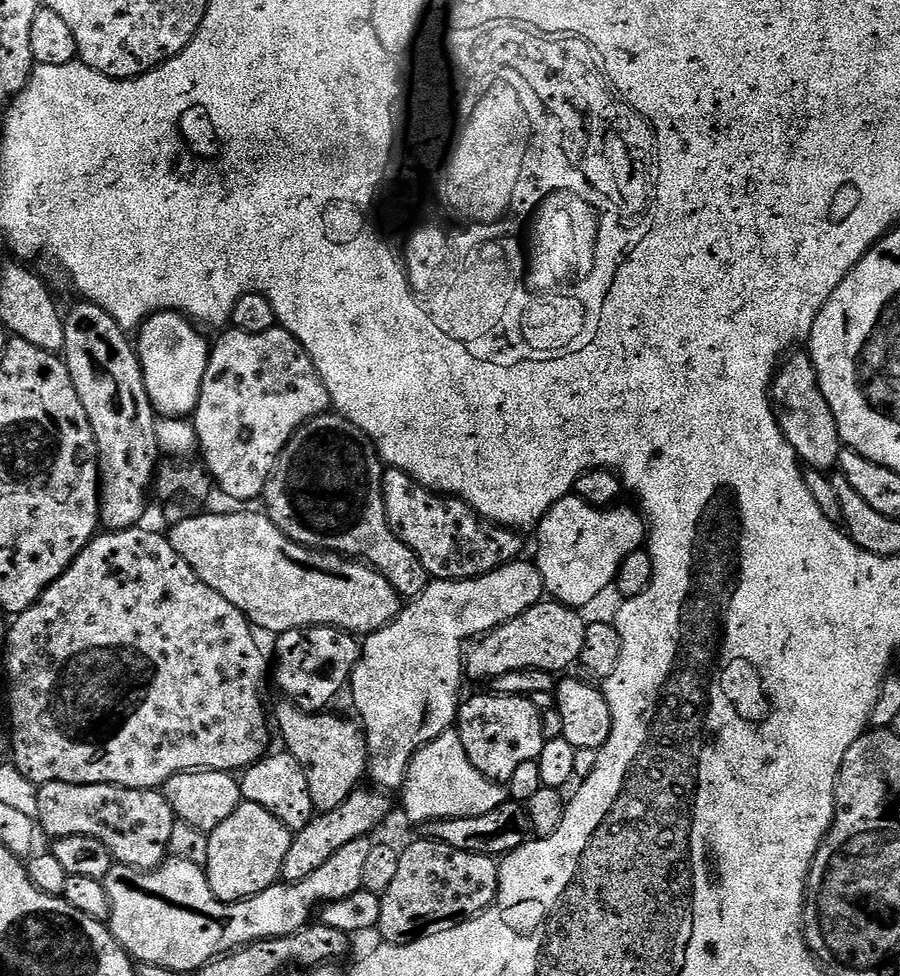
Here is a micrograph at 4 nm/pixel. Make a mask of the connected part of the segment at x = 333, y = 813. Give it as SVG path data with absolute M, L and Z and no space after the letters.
M367 787L357 788L350 794L350 798L346 798L346 802L342 802L342 806L313 815L303 830L298 830L293 835L290 851L286 853L286 862L282 862L280 871L283 883L297 884L310 878L310 874L314 874L314 870L318 870L322 862L334 858L334 854L342 850L342 846L350 846L352 840L371 837L375 828L380 828L387 822L388 815L392 812L392 800L388 797L391 795L387 791Z

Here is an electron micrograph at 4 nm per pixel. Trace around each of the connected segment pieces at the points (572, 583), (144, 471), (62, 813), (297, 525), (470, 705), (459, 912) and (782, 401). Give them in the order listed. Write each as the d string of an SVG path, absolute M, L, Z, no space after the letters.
M569 494L563 496L536 525L534 563L542 574L545 593L555 603L584 610L587 604L594 603L607 588L615 585L622 562L645 547L643 515L635 507L618 507L596 507L578 495Z
M79 302L72 309L67 309L64 316L64 350L62 359L64 365L68 367L70 378L74 382L74 390L78 390L78 398L82 402L82 410L86 410L86 418L90 418L90 426L94 430L94 438L98 446L98 454L100 455L100 522L107 531L121 532L127 528L135 528L141 523L140 520L144 516L144 511L148 508L148 492L153 491L154 481L158 475L158 465L161 463L162 455L158 446L158 439L155 433L155 424L158 419L158 413L152 407L148 391L144 385L144 370L140 367L140 358L136 354L133 341L128 341L129 333L118 326L118 322L114 322L114 318L110 318L110 314L106 314L106 310L102 310L102 306L90 304L87 302Z
M50 782L49 784L41 784L37 787L38 812L35 819L38 821L39 831L45 832L48 838L59 838L61 836L85 836L86 838L98 838L98 842L102 842L102 846L106 846L106 850L110 850L113 861L117 865L125 868L139 868L141 870L151 870L159 868L168 856L168 847L170 846L170 834L177 824L176 815L172 812L170 802L166 802L163 791L155 788L123 788L117 784L71 784L70 782Z
M339 414L315 416L284 447L264 487L262 504L274 526L296 544L363 558L369 568L394 586L401 598L420 596L430 577L418 554L399 540L386 518L380 485L384 470L375 446L358 426Z
M472 696L463 701L460 711L456 713L455 731L459 732L462 738L462 747L466 750L466 758L474 766L474 770L482 773L487 780L506 782L522 766L522 762L539 760L545 746L545 738L542 734L542 708L535 699L526 696Z
M431 838L419 839L402 848L396 877L384 892L379 893L382 914L378 914L376 928L380 932L379 939L385 944L403 944L421 934L452 928L455 924L465 924L467 920L481 916L496 903L496 895L500 889L500 866L493 857L454 850L454 846L446 846L446 842Z
M811 355L791 356L777 367L772 377L770 395L776 420L780 424L784 441L796 452L801 465L827 473L828 468L835 469L840 463L842 441L838 426L834 422L830 402L826 402L826 394L822 394L820 389Z

